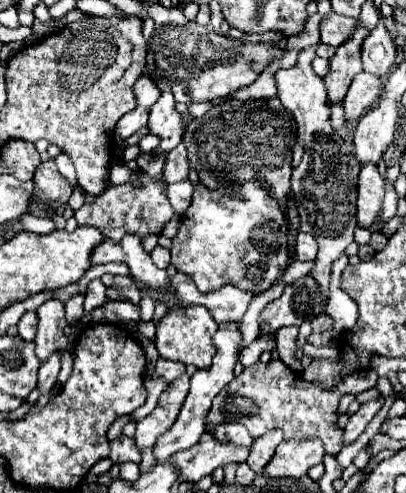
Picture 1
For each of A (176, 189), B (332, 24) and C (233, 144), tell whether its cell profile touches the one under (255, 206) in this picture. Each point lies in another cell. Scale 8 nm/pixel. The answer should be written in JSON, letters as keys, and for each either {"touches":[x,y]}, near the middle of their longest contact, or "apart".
{"A":{"touches":[190,202]},"B":"apart","C":{"touches":[237,193]}}

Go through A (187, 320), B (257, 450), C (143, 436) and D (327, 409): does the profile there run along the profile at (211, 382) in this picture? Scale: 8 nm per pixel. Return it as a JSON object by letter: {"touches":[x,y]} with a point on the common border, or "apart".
{"A":{"touches":[214,347]},"B":"apart","C":{"touches":[177,415]},"D":{"touches":[215,396]}}

